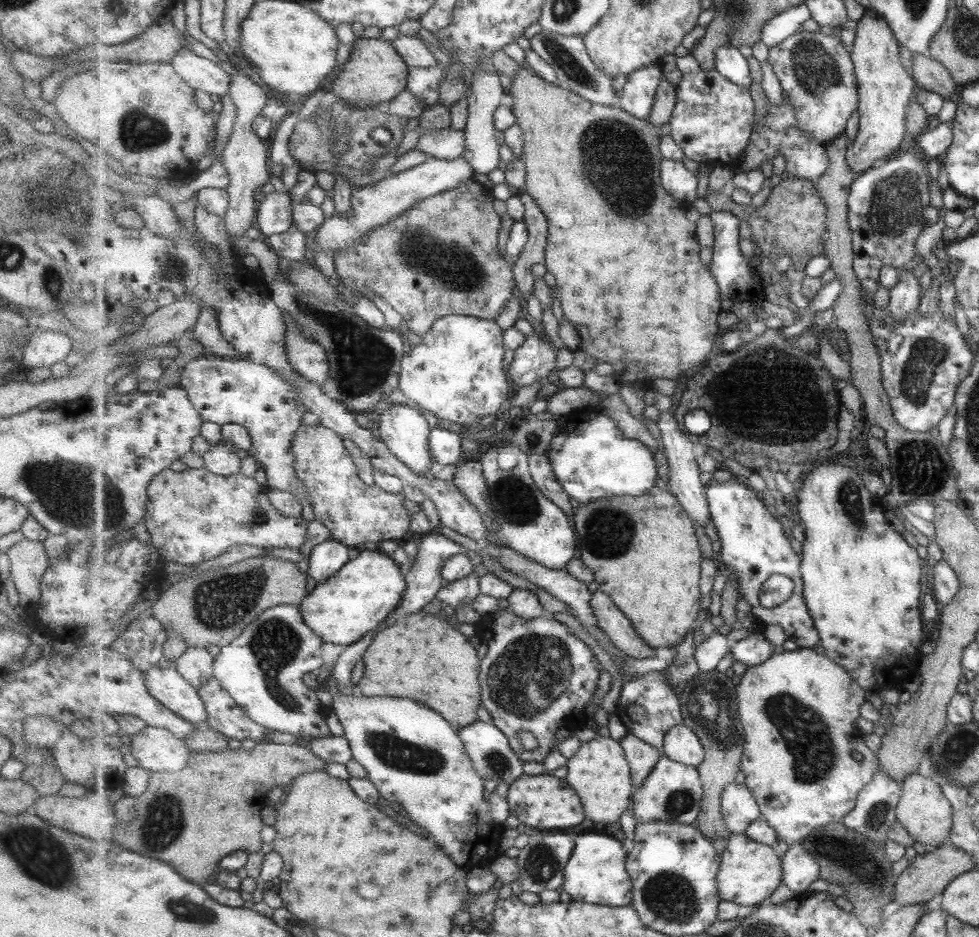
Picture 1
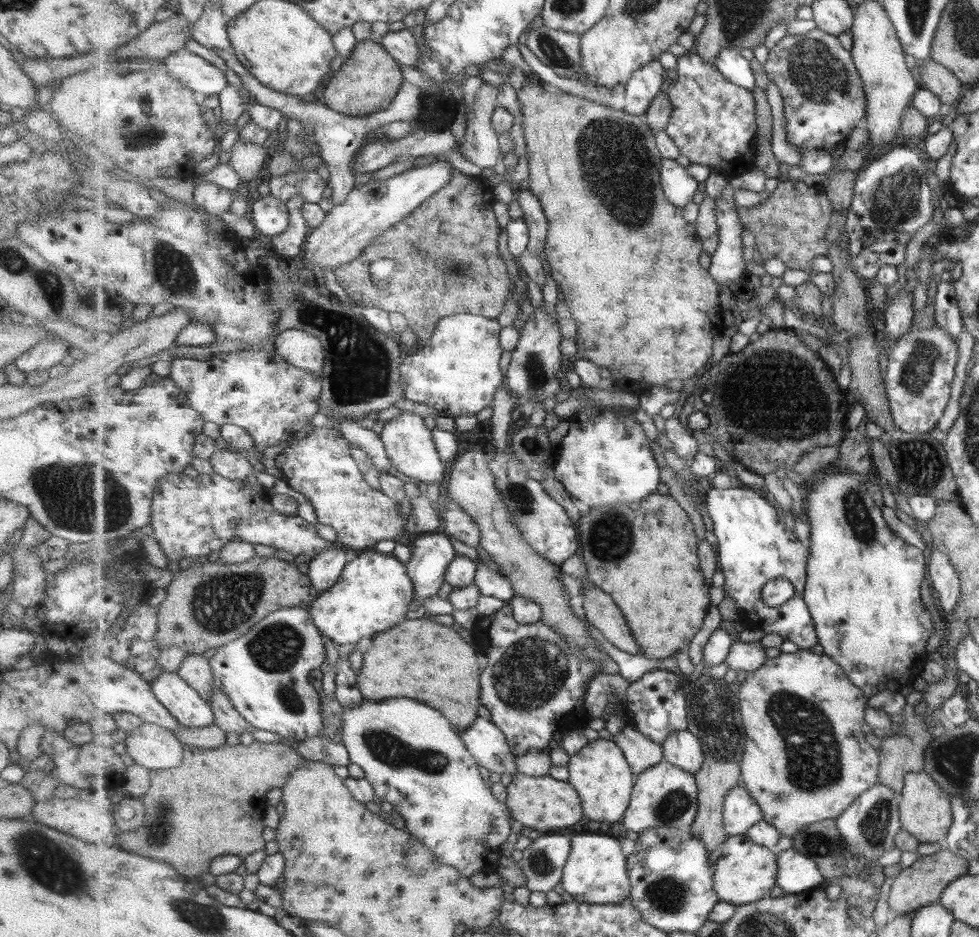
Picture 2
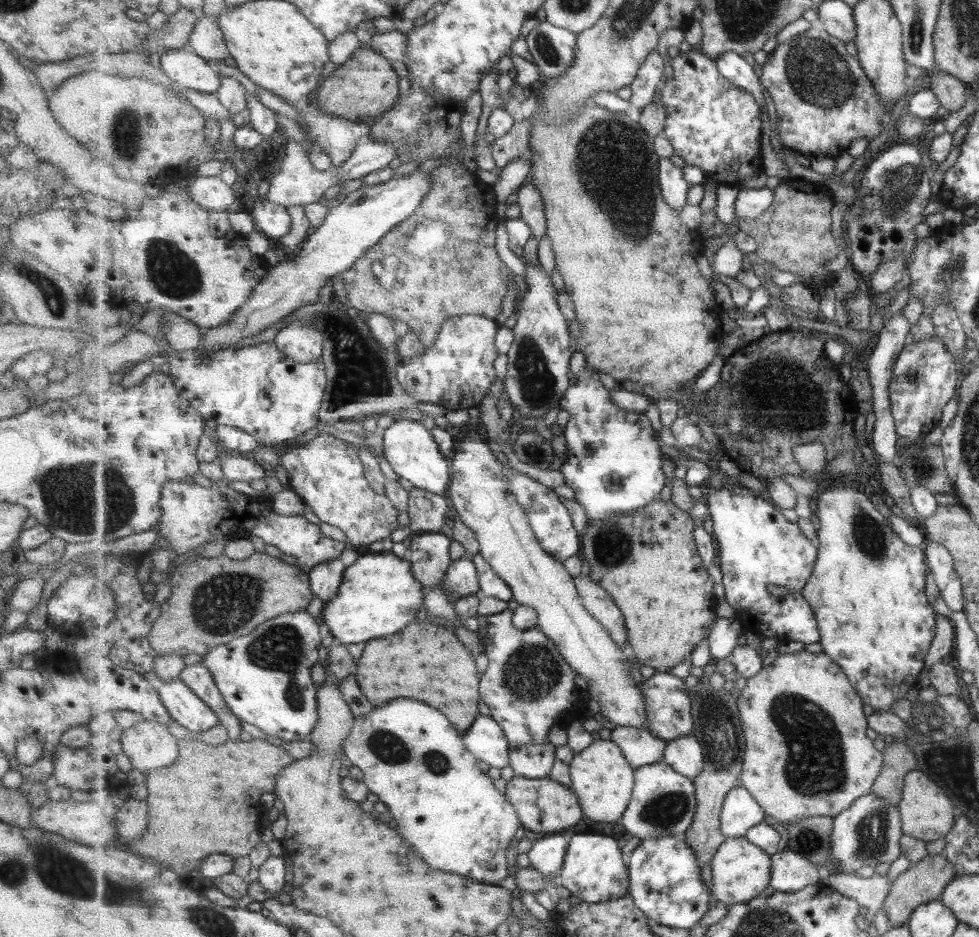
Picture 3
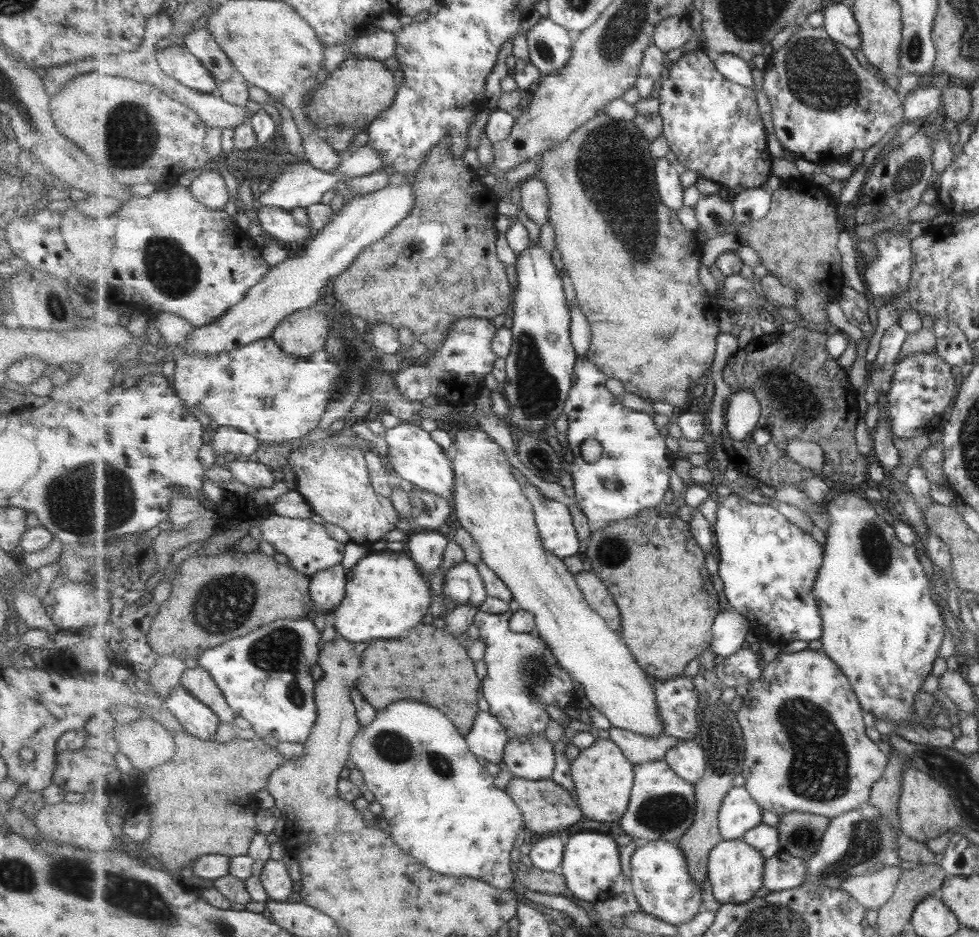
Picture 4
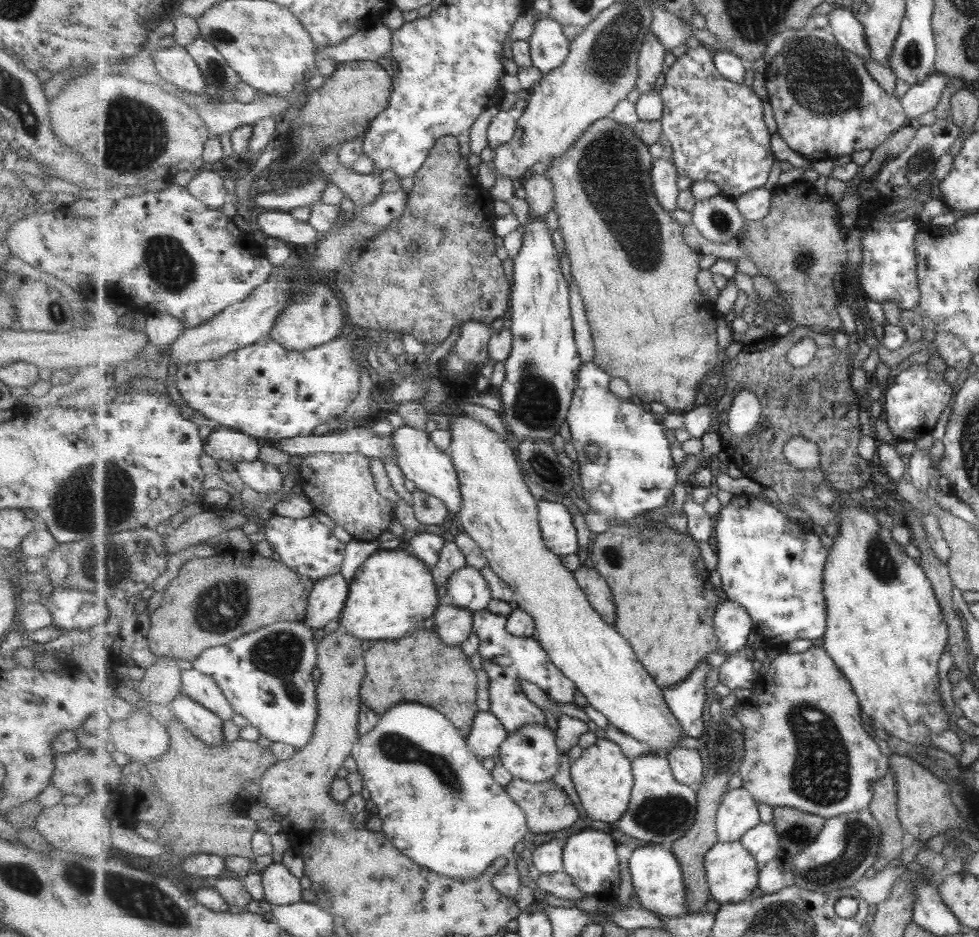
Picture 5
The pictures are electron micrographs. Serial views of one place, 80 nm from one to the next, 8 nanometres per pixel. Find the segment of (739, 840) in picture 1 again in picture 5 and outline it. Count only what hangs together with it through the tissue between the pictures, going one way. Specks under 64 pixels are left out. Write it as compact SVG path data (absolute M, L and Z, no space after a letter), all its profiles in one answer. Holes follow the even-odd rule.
M719 841L705 857L706 875L710 884L710 891L716 901L722 905L743 902L749 894L759 886L760 866L757 858L743 846L741 841Z

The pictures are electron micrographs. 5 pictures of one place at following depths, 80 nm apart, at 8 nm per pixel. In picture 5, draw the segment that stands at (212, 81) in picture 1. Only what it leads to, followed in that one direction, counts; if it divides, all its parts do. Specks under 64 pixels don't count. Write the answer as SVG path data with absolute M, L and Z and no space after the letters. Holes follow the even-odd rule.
M173 44L169 48L157 49L152 54L155 60L155 67L159 77L163 77L167 83L176 84L177 88L185 92L191 92L191 95L203 95L207 86L207 78L203 71L199 69L199 64L191 57L191 54L183 46Z

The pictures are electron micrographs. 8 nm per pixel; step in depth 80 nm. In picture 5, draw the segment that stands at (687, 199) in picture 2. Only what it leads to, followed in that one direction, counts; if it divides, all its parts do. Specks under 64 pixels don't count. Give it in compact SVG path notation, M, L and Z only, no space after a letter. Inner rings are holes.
M656 159L653 162L655 194L665 210L673 213L679 198L679 170L673 160Z

